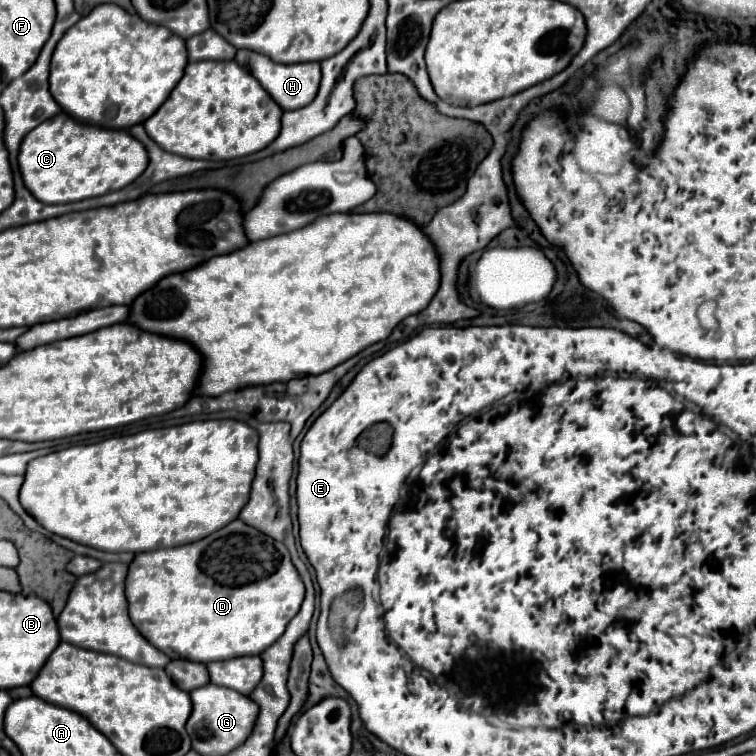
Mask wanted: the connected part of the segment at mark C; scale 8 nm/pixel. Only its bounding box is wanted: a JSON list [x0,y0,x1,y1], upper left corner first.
[19,112,147,204]

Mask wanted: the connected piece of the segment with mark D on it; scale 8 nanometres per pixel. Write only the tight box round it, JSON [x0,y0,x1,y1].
[125,520,305,664]

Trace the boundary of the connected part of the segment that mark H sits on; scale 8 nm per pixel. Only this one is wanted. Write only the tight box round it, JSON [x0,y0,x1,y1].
[235,50,321,110]

